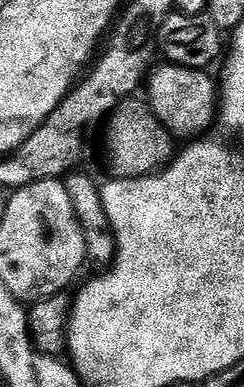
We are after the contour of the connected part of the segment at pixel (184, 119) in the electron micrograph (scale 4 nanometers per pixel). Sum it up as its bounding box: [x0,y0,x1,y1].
[146,63,218,139]

